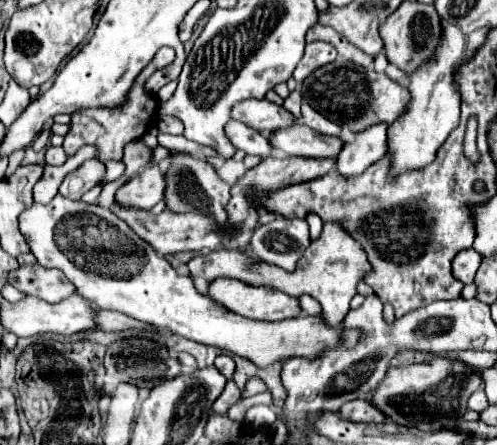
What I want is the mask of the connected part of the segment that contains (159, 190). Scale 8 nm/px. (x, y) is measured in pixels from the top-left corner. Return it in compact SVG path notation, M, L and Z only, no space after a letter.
M159 165L145 167L137 177L129 179L115 195L121 205L151 209L165 195L165 173Z

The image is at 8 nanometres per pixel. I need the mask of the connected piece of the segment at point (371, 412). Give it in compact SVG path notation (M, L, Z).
M353 399L341 407L341 417L357 423L385 423L385 415L371 403L363 399Z

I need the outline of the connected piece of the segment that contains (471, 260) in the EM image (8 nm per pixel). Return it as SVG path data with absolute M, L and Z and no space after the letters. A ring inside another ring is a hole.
M473 247L463 249L453 259L453 265L451 265L453 267L453 277L457 281L461 281L463 285L469 285L469 283L473 283L473 277L477 273L479 265L481 265L481 255Z

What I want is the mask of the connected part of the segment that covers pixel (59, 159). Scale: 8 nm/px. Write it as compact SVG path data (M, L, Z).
M49 145L45 151L45 161L47 161L47 165L63 165L67 161L67 155L65 155L63 147L51 147Z

